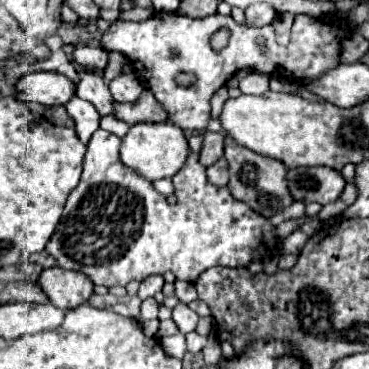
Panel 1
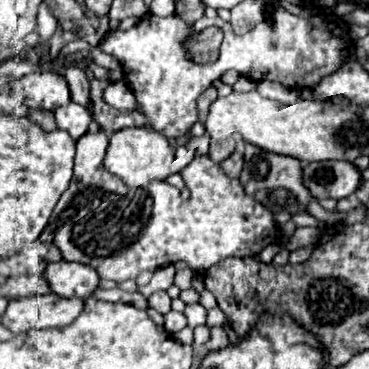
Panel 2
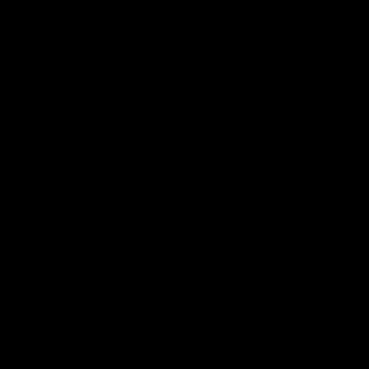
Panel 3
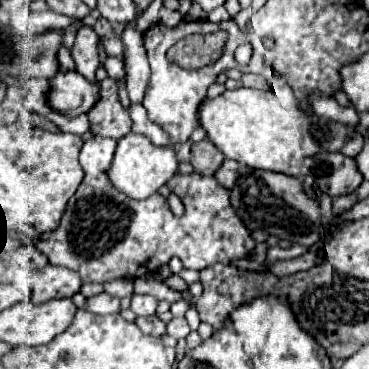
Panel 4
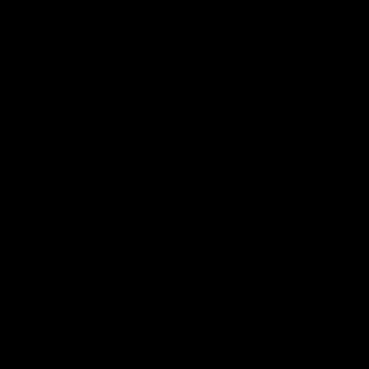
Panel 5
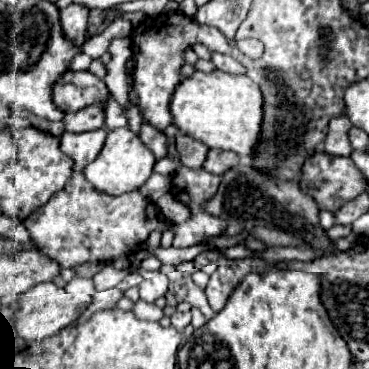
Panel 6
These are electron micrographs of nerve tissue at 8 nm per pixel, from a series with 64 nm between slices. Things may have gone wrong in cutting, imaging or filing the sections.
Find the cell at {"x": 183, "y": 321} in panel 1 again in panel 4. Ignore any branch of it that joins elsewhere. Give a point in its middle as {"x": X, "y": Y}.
{"x": 177, "y": 327}

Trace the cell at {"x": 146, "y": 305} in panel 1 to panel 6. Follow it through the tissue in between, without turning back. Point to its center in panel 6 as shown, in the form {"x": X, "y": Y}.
{"x": 155, "y": 286}

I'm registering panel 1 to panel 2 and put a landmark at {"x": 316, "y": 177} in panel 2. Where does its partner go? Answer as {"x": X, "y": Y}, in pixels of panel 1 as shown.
{"x": 305, "y": 182}

